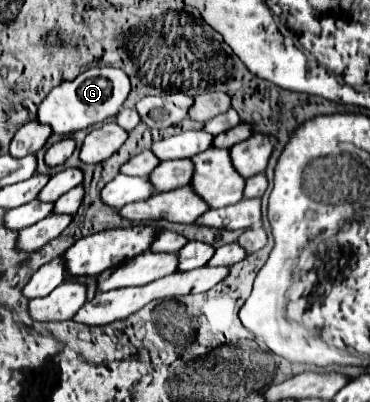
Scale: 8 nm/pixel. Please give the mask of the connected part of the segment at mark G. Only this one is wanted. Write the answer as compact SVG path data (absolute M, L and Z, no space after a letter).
M114 66L90 68L76 76L72 82L62 82L48 92L38 108L38 120L50 124L54 134L72 134L76 130L100 124L118 114L130 94L130 78Z

